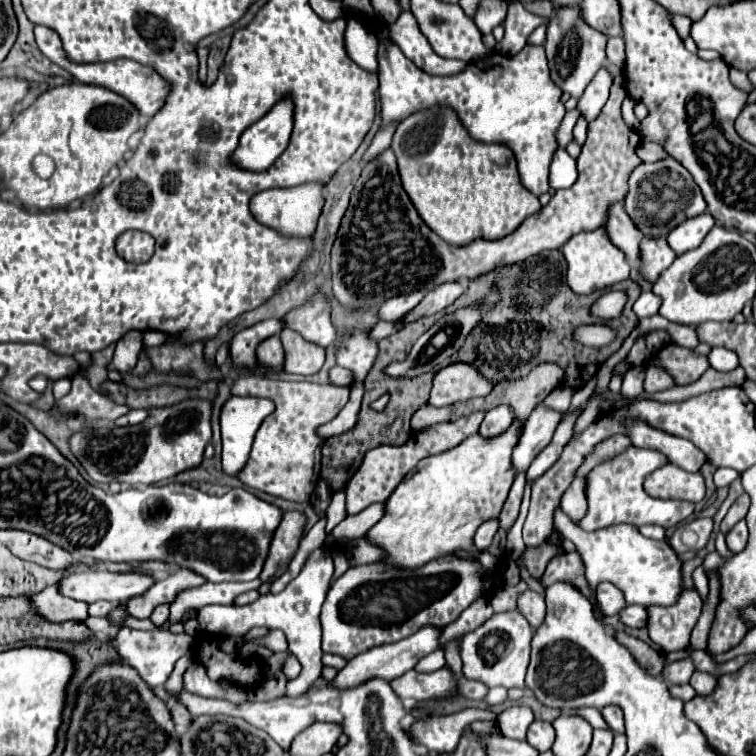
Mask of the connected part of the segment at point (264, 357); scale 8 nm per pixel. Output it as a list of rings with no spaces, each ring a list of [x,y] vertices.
[[[275,335],[262,341],[256,350],[256,355],[266,365],[281,366],[284,362],[284,350],[279,336]]]

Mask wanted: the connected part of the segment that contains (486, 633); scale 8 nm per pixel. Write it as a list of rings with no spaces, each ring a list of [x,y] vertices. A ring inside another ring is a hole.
[[[518,610],[494,614],[490,620],[486,620],[484,626],[466,634],[460,642],[460,658],[464,662],[464,676],[470,680],[482,682],[488,688],[494,688],[494,686],[524,688],[532,634],[534,632],[528,620]]]

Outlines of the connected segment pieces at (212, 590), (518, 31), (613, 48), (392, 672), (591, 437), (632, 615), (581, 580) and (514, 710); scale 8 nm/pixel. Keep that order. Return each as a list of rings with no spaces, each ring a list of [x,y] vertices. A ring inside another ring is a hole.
[[[254,580],[254,582],[246,582],[246,584],[212,584],[206,582],[200,588],[190,588],[184,590],[182,594],[178,594],[178,598],[170,604],[170,626],[178,624],[182,614],[192,608],[192,606],[208,606],[208,604],[232,604],[232,600],[246,592],[246,590],[256,590],[262,582]]]
[[[512,2],[508,6],[508,16],[504,20],[506,34],[498,42],[498,50],[502,54],[518,54],[526,46],[530,32],[534,32],[534,28],[538,28],[542,22],[546,22],[546,20],[524,10],[524,6],[520,2]]]
[[[621,36],[609,37],[606,44],[606,55],[611,63],[620,69],[624,68],[626,59],[625,42]]]
[[[424,626],[422,630],[418,630],[418,634],[412,634],[410,638],[404,638],[402,642],[394,642],[394,644],[370,648],[368,652],[362,652],[356,658],[352,658],[338,672],[338,676],[330,684],[334,688],[348,690],[350,686],[360,686],[362,682],[366,682],[366,678],[386,678],[390,682],[390,680],[402,676],[406,670],[412,670],[420,658],[424,658],[426,654],[438,650],[438,636],[440,636],[440,630],[434,630],[434,626]]]
[[[614,408],[612,412],[604,414],[596,422],[592,422],[586,430],[576,434],[566,444],[560,460],[532,484],[529,510],[522,529],[522,537],[526,547],[539,546],[550,538],[550,534],[554,532],[554,512],[560,508],[560,498],[566,492],[566,488],[572,484],[576,470],[582,466],[584,458],[594,450],[594,446],[614,434],[626,434],[626,430],[622,430],[622,426],[620,426],[622,422],[618,422],[618,418],[622,418],[622,408]]]
[[[626,606],[620,612],[620,622],[630,628],[642,628],[646,626],[646,620],[648,620],[648,612],[644,606]]]
[[[576,550],[558,554],[554,560],[550,560],[546,572],[544,572],[542,578],[540,578],[540,584],[542,584],[542,588],[548,588],[548,586],[552,586],[554,582],[566,582],[566,584],[572,584],[574,588],[582,590],[582,594],[592,602],[594,614],[598,614],[600,620],[604,618],[598,602],[594,600],[594,590],[590,590],[590,586],[588,586],[588,582],[586,582],[586,578],[584,578],[582,558],[580,558],[580,554],[578,554]]]
[[[512,706],[498,716],[500,732],[506,738],[514,738],[514,740],[524,740],[526,738],[526,730],[528,730],[532,720],[534,720],[532,710],[524,708],[524,706]]]

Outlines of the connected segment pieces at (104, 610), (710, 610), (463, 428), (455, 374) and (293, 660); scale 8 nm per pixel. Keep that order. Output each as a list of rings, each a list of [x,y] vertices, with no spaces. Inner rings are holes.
[[[96,602],[96,604],[88,606],[88,614],[90,616],[108,616],[112,608],[114,608],[112,602]]]
[[[712,574],[710,576],[710,594],[708,594],[708,600],[706,600],[706,608],[702,608],[702,616],[700,616],[700,620],[698,620],[698,624],[692,632],[692,646],[694,648],[704,650],[708,646],[708,632],[710,632],[710,626],[712,626],[712,620],[714,620],[716,604],[718,604],[718,580]]]
[[[472,412],[472,414],[468,414],[464,418],[458,418],[456,422],[436,424],[436,426],[424,430],[424,432],[414,432],[404,446],[381,445],[369,450],[365,454],[358,472],[346,484],[346,512],[348,514],[358,514],[358,512],[361,512],[370,504],[374,504],[374,502],[384,502],[394,492],[394,488],[400,484],[400,480],[410,470],[414,470],[416,464],[422,458],[446,452],[446,450],[458,446],[470,434],[478,432],[480,422],[484,420],[484,414],[486,412]]]
[[[450,364],[442,368],[435,375],[430,392],[430,404],[432,406],[446,406],[454,402],[462,402],[476,396],[486,396],[492,390],[492,382],[486,382],[478,370],[470,364]],[[466,383],[466,390],[464,390]]]
[[[290,654],[283,666],[283,673],[288,680],[293,680],[299,676],[300,670],[301,664],[299,663],[298,659],[293,654]]]

